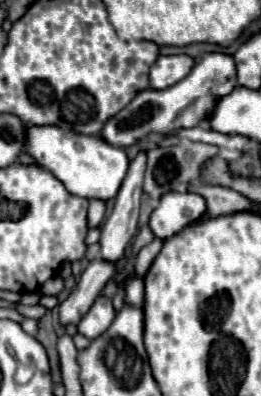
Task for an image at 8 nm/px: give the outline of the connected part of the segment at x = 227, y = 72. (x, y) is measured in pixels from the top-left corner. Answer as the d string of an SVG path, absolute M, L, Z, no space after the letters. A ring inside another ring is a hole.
M219 52L205 54L193 66L193 70L175 86L169 86L165 90L143 90L141 94L137 94L137 98L133 98L129 106L125 106L121 112L117 112L113 118L105 122L99 136L111 146L127 148L147 138L149 134L171 134L179 128L193 128L203 120L211 120L217 100L231 94L235 88L237 76L233 58Z

